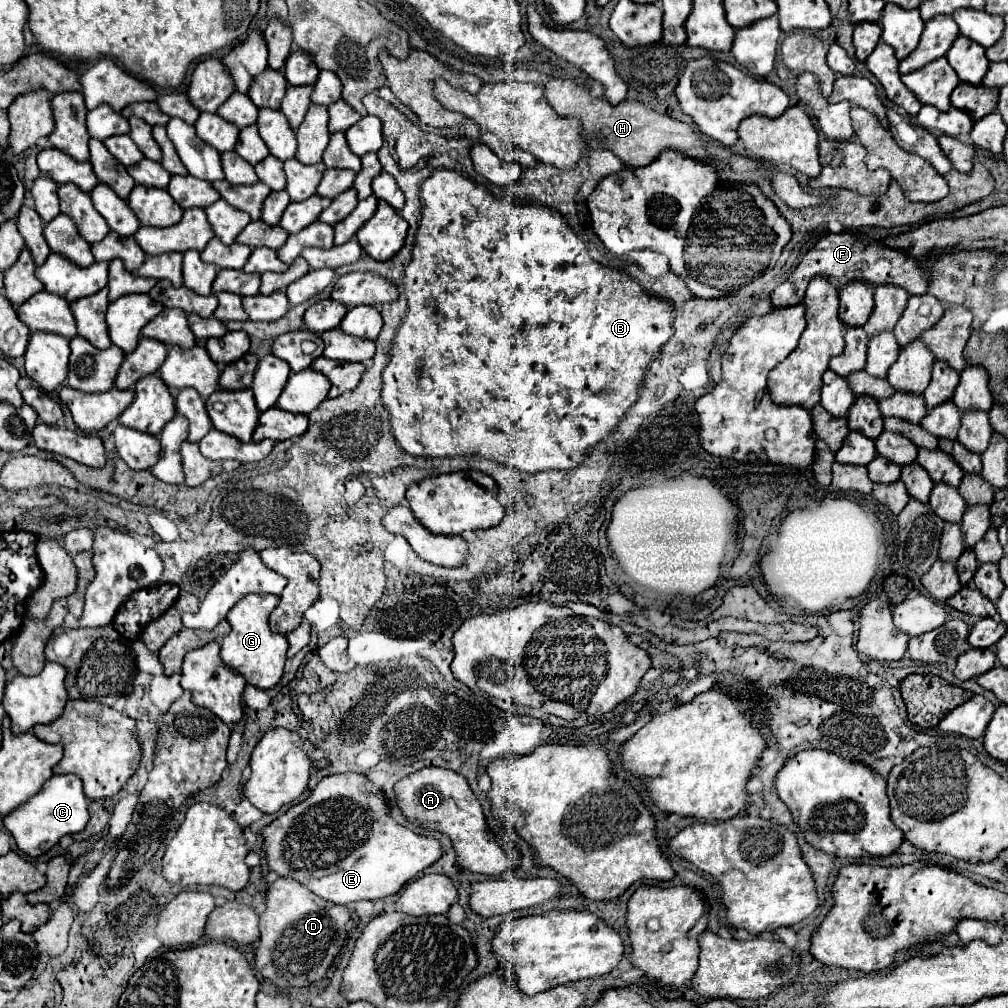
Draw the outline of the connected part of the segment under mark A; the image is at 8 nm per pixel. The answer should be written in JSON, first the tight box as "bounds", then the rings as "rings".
{"bounds":[395,768,521,876],"rings":[[[423,768],[395,784],[397,804],[409,822],[421,824],[429,830],[439,830],[453,840],[459,864],[477,874],[501,876],[509,868],[515,869],[520,864],[521,854],[514,852],[508,856],[501,842],[497,842],[487,826],[481,802],[469,788],[467,780],[447,768]]]}

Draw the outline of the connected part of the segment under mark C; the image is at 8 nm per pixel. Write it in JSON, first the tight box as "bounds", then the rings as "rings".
{"bounds":[3,774,89,858],"rings":[[[65,774],[65,776],[51,776],[43,790],[35,794],[35,798],[27,800],[27,804],[19,806],[15,812],[3,818],[5,828],[13,834],[17,848],[31,856],[37,858],[45,854],[49,848],[53,848],[61,836],[67,834],[77,834],[83,832],[87,822],[89,822],[89,812],[87,812],[89,798],[83,794],[81,788],[81,778],[75,774]]]}

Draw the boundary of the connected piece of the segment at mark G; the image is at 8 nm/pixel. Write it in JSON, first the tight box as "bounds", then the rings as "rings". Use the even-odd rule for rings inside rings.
{"bounds":[221,594,287,690],"rings":[[[247,594],[227,614],[231,634],[225,636],[221,642],[221,660],[243,674],[247,684],[263,690],[273,688],[281,680],[287,658],[287,638],[283,634],[275,634],[269,628],[269,614],[277,606],[277,602],[279,598],[273,594]]]}

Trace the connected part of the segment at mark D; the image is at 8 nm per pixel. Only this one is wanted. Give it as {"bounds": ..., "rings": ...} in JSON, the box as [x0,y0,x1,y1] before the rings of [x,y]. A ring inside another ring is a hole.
{"bounds":[255,878,351,988],"rings":[[[279,878],[275,880],[265,896],[267,910],[261,914],[259,920],[259,946],[255,950],[255,966],[261,972],[263,978],[271,980],[277,988],[301,988],[309,986],[315,980],[321,980],[331,966],[333,958],[339,954],[341,946],[347,940],[347,924],[351,920],[351,912],[347,906],[339,906],[333,902],[325,902],[323,898],[315,896],[311,890],[307,890],[303,884],[299,884],[295,878]]]}

